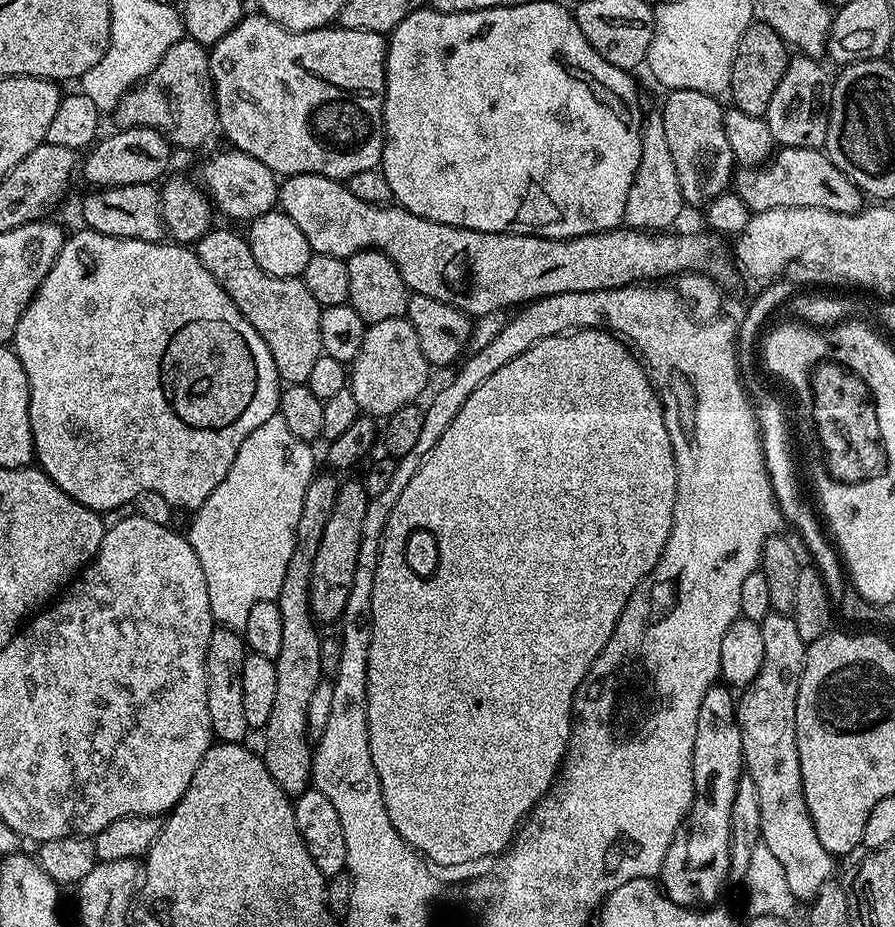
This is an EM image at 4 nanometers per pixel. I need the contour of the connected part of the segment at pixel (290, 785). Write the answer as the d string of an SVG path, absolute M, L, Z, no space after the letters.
M328 470L323 471L317 471L310 486L306 486L306 498L302 498L302 514L298 514L298 526L294 534L294 554L290 554L282 590L275 599L278 610L282 610L282 650L278 650L275 659L278 686L274 710L270 710L270 718L262 729L262 759L266 770L270 770L270 778L278 782L278 786L289 798L295 798L307 790L312 778L314 748L310 740L308 744L310 731L307 711L314 688L322 681L318 662L322 632L317 621L312 619L310 578L314 574L314 554L318 554L318 545L322 543L326 522L330 522L330 514L334 514L334 502L338 502L338 490L342 483L341 477L336 477L339 475Z

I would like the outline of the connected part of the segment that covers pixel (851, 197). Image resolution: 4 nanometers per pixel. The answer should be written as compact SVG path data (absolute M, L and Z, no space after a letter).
M781 147L767 164L754 168L741 167L734 176L734 191L752 214L790 206L814 206L822 210L850 214L859 212L866 204L866 197L859 186L850 182L850 178L846 178L846 174L842 174L842 170L838 170L838 166L834 166L830 157L819 148Z

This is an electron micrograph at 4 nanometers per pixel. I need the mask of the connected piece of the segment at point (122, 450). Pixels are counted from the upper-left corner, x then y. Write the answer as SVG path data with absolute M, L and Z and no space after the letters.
M89 227L83 231L73 236L71 233L65 239L54 266L50 266L50 274L46 274L40 289L36 291L36 297L29 302L10 341L28 379L28 409L30 430L36 447L35 463L59 488L66 490L70 498L101 514L128 506L135 496L143 492L153 492L176 508L201 508L206 498L210 498L213 490L220 485L222 478L226 478L242 442L246 442L246 438L250 438L258 426L277 415L282 381L274 366L274 358L270 358L270 350L266 350L266 342L262 342L258 330L246 322L238 306L234 306L226 290L214 282L214 274L202 266L191 247L175 242L118 238Z

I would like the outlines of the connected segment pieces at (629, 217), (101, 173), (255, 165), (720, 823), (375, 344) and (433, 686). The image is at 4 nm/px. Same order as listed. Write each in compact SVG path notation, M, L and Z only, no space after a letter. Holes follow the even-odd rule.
M659 111L645 115L640 130L642 134L642 158L630 194L626 194L624 224L637 230L668 230L672 223L686 211L684 195L678 186L678 174L674 170L674 158L670 158L670 146L666 142L666 126L662 126Z
M120 128L113 136L105 135L92 145L88 156L82 160L82 176L97 189L156 184L165 175L172 160L173 145L158 130L153 128Z
M227 150L212 156L204 164L200 172L199 183L209 200L224 216L232 220L251 222L257 220L262 214L273 211L278 204L278 176L258 158L250 158L250 154Z
M714 686L706 690L706 698L702 698L692 759L696 793L660 867L660 887L675 904L683 908L699 909L701 906L715 905L724 888L724 879L730 876L734 794L738 794L738 782L745 771L742 734L736 721L736 700L731 694L727 687Z
M404 317L386 318L386 322L374 322L364 329L362 346L350 361L350 387L361 413L373 418L386 418L402 406L417 403L428 384L430 365L414 326Z
M581 328L577 331L567 333L563 336L551 336L542 338L526 354L518 354L514 362L506 362L502 370L494 370L478 390L466 398L462 410L446 426L446 434L438 438L434 450L426 454L426 458L421 462L420 468L410 478L409 484L402 490L398 502L394 502L394 510L390 510L390 518L386 518L384 533L380 539L380 553L376 569L372 575L372 637L370 638L370 650L368 651L368 669L366 670L366 698L368 699L368 745L370 746L370 758L374 762L374 770L378 774L378 782L382 786L382 798L386 806L386 814L390 814L390 822L394 822L394 830L406 841L414 851L419 852L425 861L433 865L454 865L458 860L464 861L468 857L476 856L483 861L498 852L503 853L516 839L517 831L526 817L536 807L536 803L541 800L556 782L560 774L560 766L564 763L564 756L568 753L568 739L572 737L572 726L574 723L574 713L572 703L574 694L578 686L586 678L594 658L610 642L610 634L614 634L614 626L618 626L620 615L624 609L624 602L630 594L644 579L654 570L654 566L660 561L662 550L670 538L672 529L672 515L674 514L674 502L676 501L676 459L674 450L670 446L670 434L666 430L664 421L664 407L660 405L660 397L656 395L656 387L652 385L652 380L648 376L648 369L634 355L633 349L629 347L620 337L612 335L611 332L603 328ZM415 532L429 532L436 539L436 573L433 576L423 576L416 572L414 565L408 561L408 539Z

